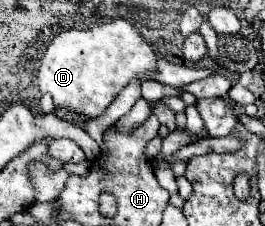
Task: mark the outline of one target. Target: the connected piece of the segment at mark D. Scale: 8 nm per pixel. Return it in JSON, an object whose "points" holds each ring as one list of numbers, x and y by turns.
{"points":[[124,18,92,28,68,28,48,44,38,70,38,90,50,94,56,106,72,108,88,118,98,118,132,80,156,72,158,52]]}

